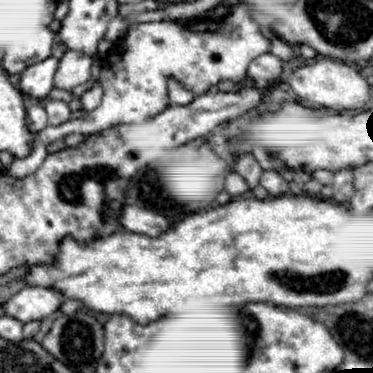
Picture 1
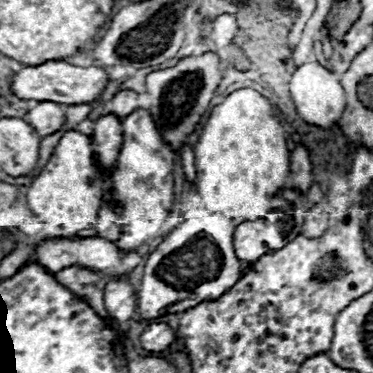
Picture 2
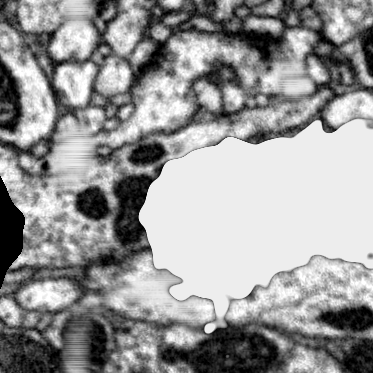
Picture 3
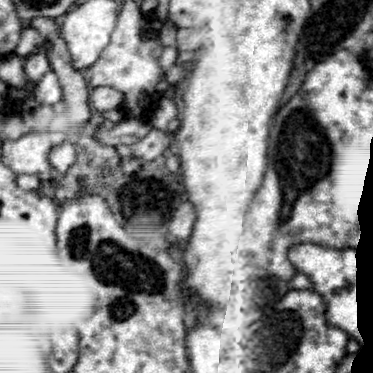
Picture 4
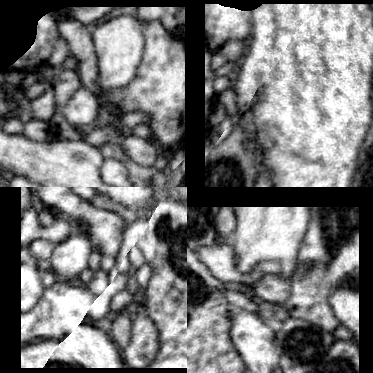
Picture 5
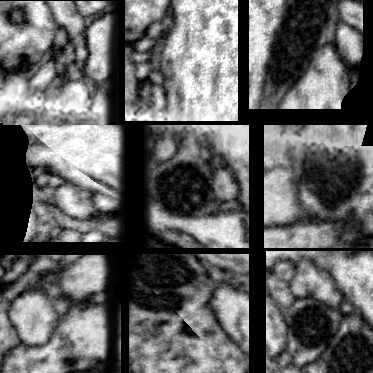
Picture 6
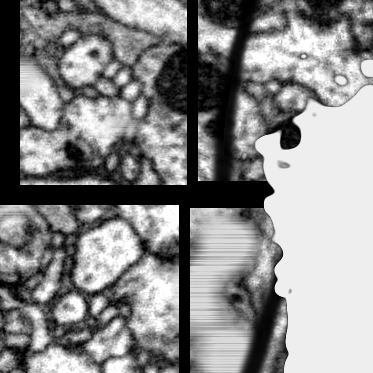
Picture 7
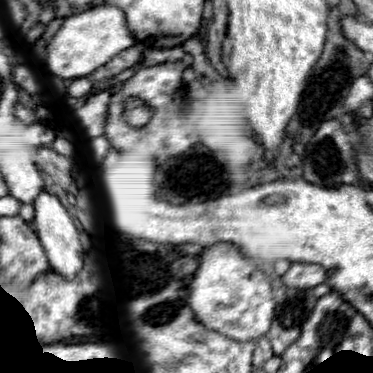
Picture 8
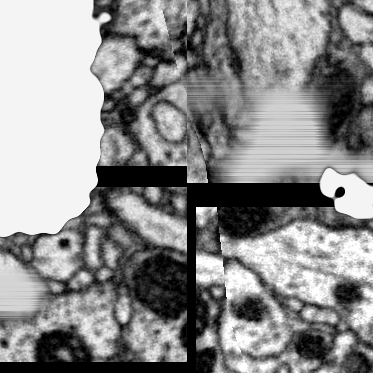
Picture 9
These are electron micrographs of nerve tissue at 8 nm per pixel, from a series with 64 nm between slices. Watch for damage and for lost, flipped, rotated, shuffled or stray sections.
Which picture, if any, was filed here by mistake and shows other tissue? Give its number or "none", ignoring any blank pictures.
2

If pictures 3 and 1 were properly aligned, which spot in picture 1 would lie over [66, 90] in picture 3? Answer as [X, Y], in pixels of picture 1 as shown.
[29, 89]

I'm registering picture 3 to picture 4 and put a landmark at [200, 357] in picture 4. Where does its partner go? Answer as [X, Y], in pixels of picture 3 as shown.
[55, 284]

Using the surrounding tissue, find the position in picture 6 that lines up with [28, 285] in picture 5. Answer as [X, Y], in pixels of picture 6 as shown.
[39, 320]

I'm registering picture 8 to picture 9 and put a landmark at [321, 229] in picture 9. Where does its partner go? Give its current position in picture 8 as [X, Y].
[308, 180]

